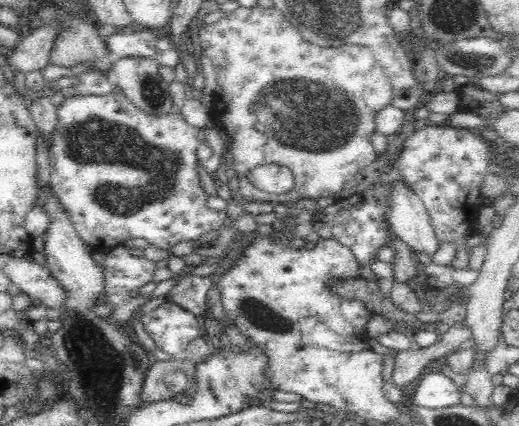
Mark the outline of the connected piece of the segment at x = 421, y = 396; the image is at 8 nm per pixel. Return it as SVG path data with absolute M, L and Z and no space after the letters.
M441 371L422 374L416 381L411 402L432 409L459 405L466 401L456 381Z

